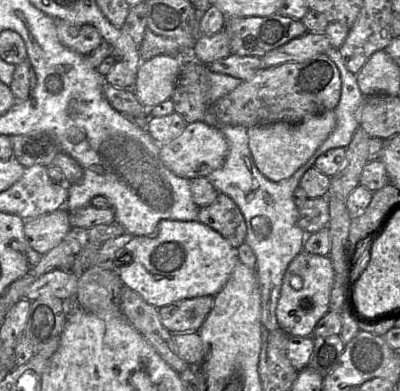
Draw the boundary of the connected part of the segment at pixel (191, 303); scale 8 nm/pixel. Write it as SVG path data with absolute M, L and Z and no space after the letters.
M215 296L195 297L157 308L161 322L172 334L199 332L213 308L214 298Z

